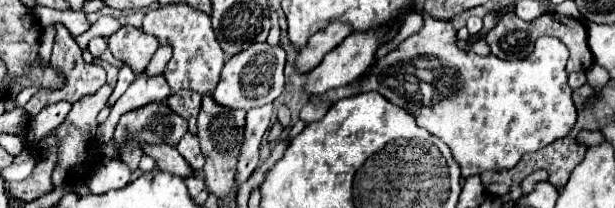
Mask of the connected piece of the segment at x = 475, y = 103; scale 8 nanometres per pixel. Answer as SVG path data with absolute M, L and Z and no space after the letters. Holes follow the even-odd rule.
M424 16L424 26L400 42L384 58L376 60L358 82L334 88L322 98L336 102L338 98L350 98L370 90L380 92L392 104L408 110L420 128L448 144L452 158L462 168L464 178L486 170L512 168L524 154L536 152L570 132L576 120L576 108L566 74L568 52L558 38L538 38L534 52L528 58L512 62L500 60L492 54L478 56L474 52L464 52L456 46L456 42L456 30L450 22ZM420 60L434 60L444 68L454 70L456 90L428 106L412 102L412 98L406 96L404 82L408 66L416 70Z

